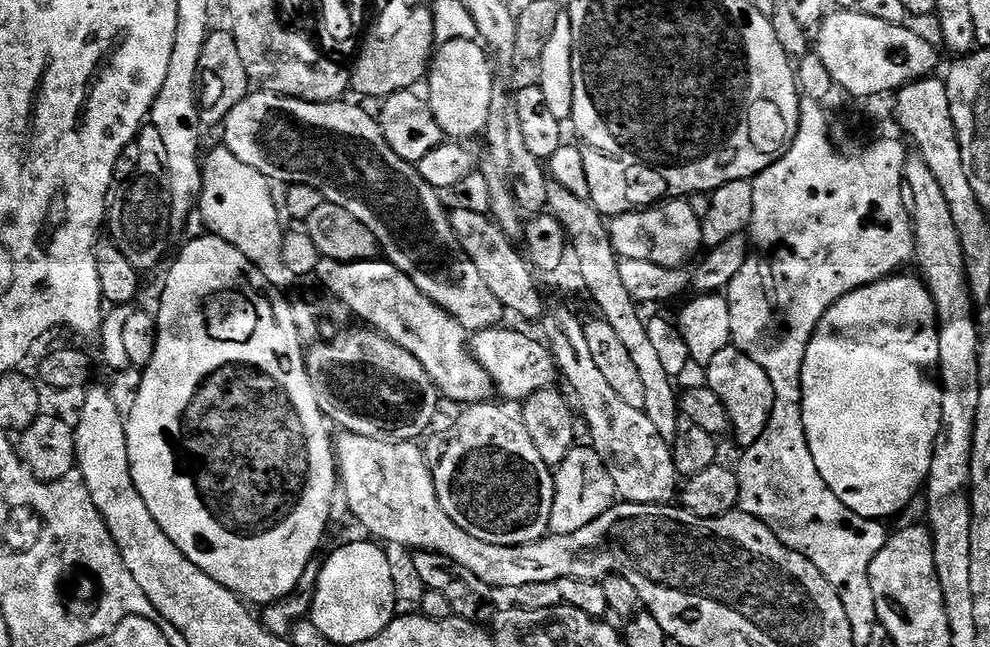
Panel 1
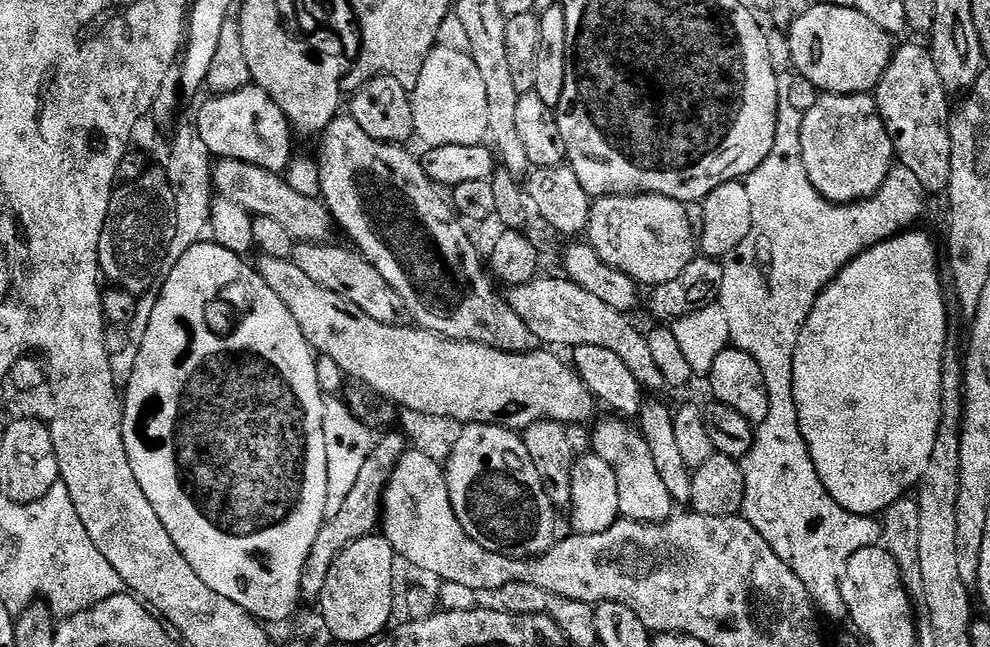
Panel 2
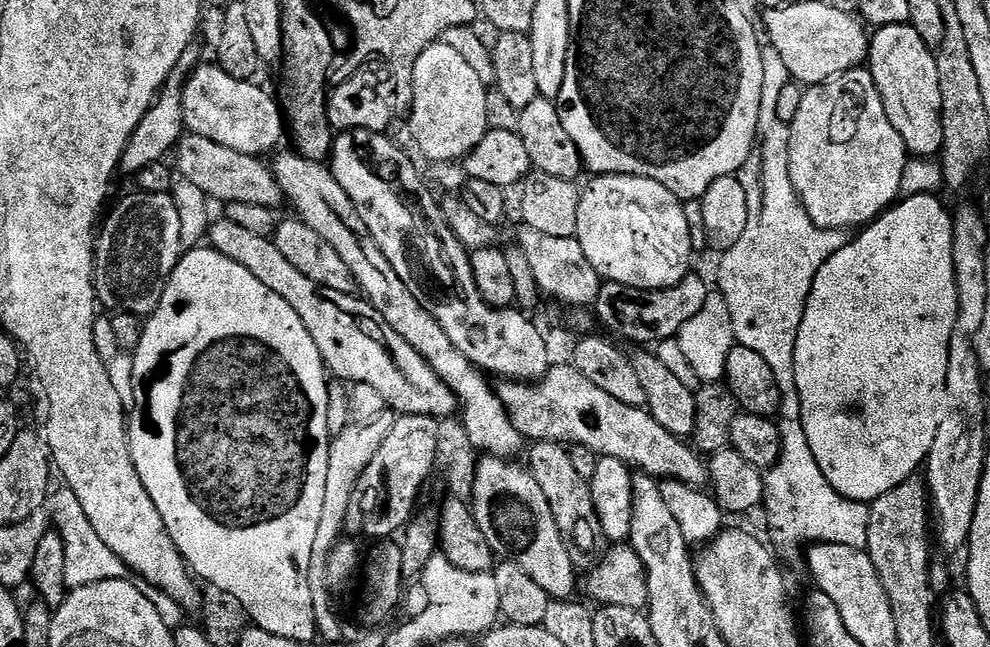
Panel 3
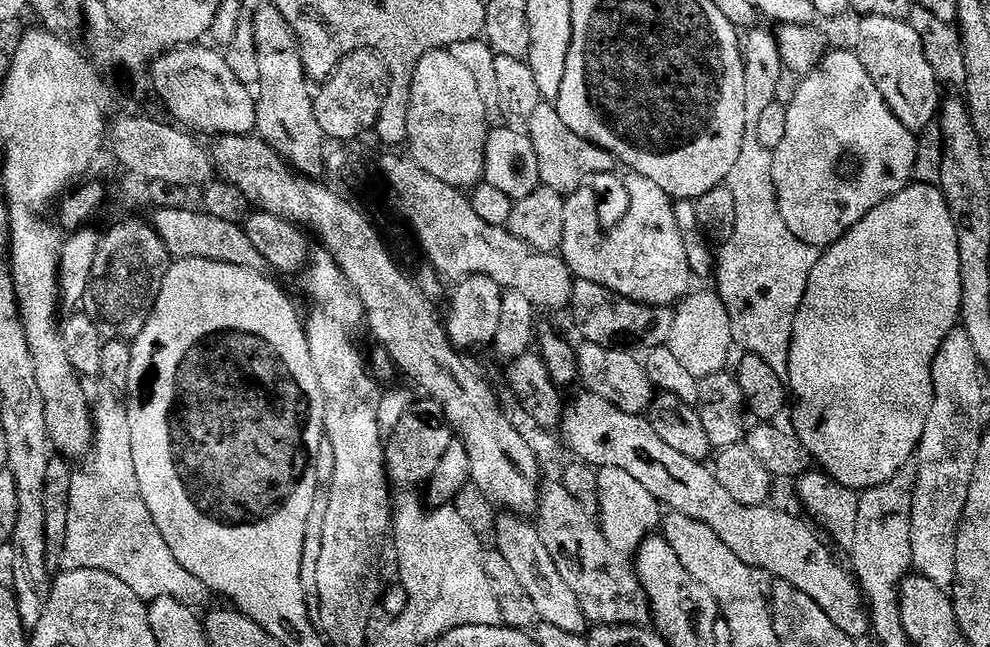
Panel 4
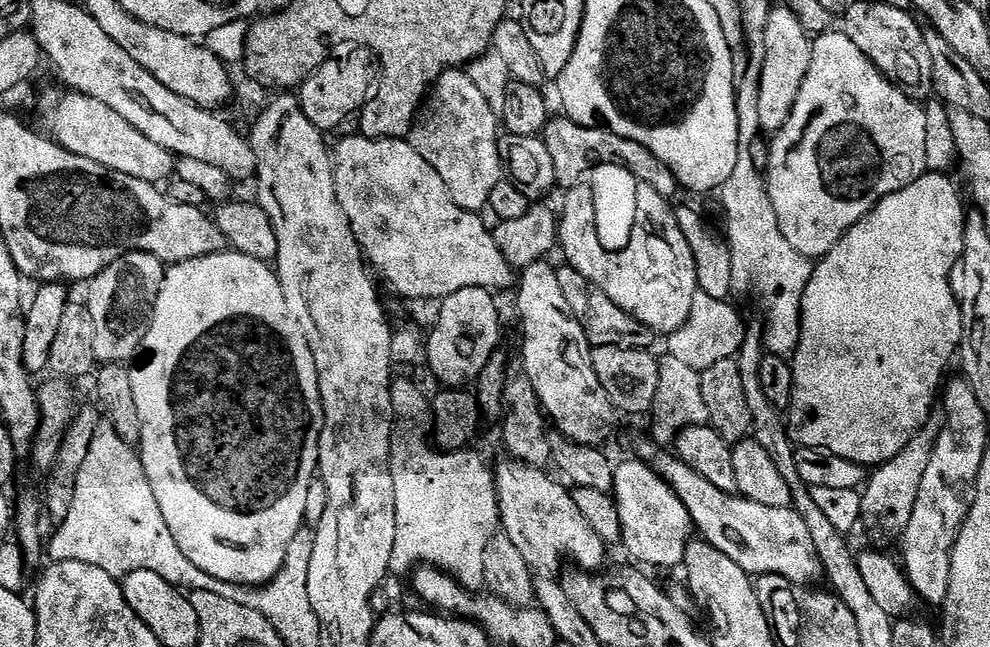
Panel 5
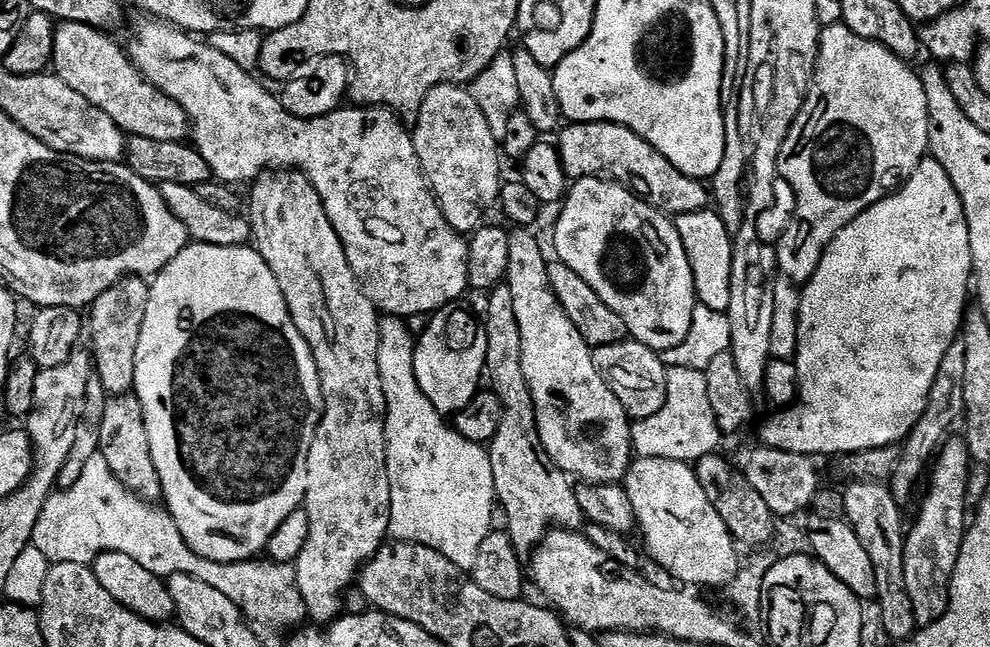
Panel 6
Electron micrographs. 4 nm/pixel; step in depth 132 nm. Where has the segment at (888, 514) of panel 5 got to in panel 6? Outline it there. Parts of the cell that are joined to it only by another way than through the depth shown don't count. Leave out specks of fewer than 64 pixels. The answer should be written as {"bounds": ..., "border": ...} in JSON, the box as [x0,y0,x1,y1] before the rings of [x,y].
{"bounds":[890,342,966,502],"border":[[[957,342],[946,350],[946,358],[942,358],[942,366],[938,366],[938,374],[934,377],[934,386],[930,386],[930,398],[922,418],[910,430],[910,434],[902,442],[900,448],[900,461],[892,474],[890,487],[892,497],[898,502],[905,502],[912,496],[912,487],[919,480],[920,475],[925,475],[926,469],[937,455],[938,449],[943,445],[952,423],[965,415],[964,403],[966,402],[966,354],[963,343]]]}

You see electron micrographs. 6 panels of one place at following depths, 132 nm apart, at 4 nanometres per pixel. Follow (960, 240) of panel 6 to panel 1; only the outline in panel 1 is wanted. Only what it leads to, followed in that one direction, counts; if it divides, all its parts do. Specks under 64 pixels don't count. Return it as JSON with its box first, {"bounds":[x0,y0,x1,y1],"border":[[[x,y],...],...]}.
{"bounds":[800,274,942,521],"border":[[[897,274],[888,276],[885,280],[879,280],[874,284],[867,284],[865,288],[854,290],[850,294],[846,294],[838,302],[834,302],[834,306],[828,308],[828,312],[822,318],[822,322],[816,327],[816,332],[812,336],[810,346],[806,350],[806,358],[802,362],[802,374],[800,375],[800,389],[802,390],[802,422],[806,430],[806,442],[810,446],[810,454],[814,454],[814,466],[818,466],[818,474],[822,474],[822,482],[826,482],[826,486],[830,486],[830,490],[834,490],[834,494],[838,494],[841,502],[850,510],[854,510],[854,514],[858,514],[862,518],[870,518],[871,520],[887,521],[887,516],[896,516],[916,495],[921,495],[922,489],[927,485],[928,475],[930,474],[930,462],[934,458],[934,446],[936,439],[940,437],[940,423],[942,422],[942,390],[940,389],[940,381],[938,373],[940,371],[940,351],[938,350],[938,338],[940,337],[940,319],[936,316],[936,307],[934,306],[934,298],[930,294],[930,290],[924,285],[919,275],[904,276],[908,274]]]}

